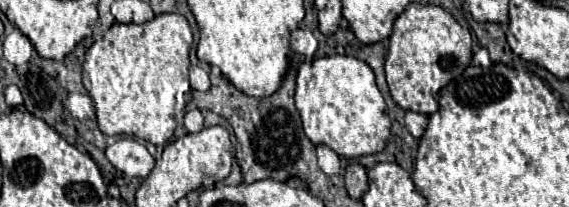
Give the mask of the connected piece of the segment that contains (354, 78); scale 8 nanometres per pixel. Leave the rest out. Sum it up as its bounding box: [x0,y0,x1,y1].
[295,55,391,159]

